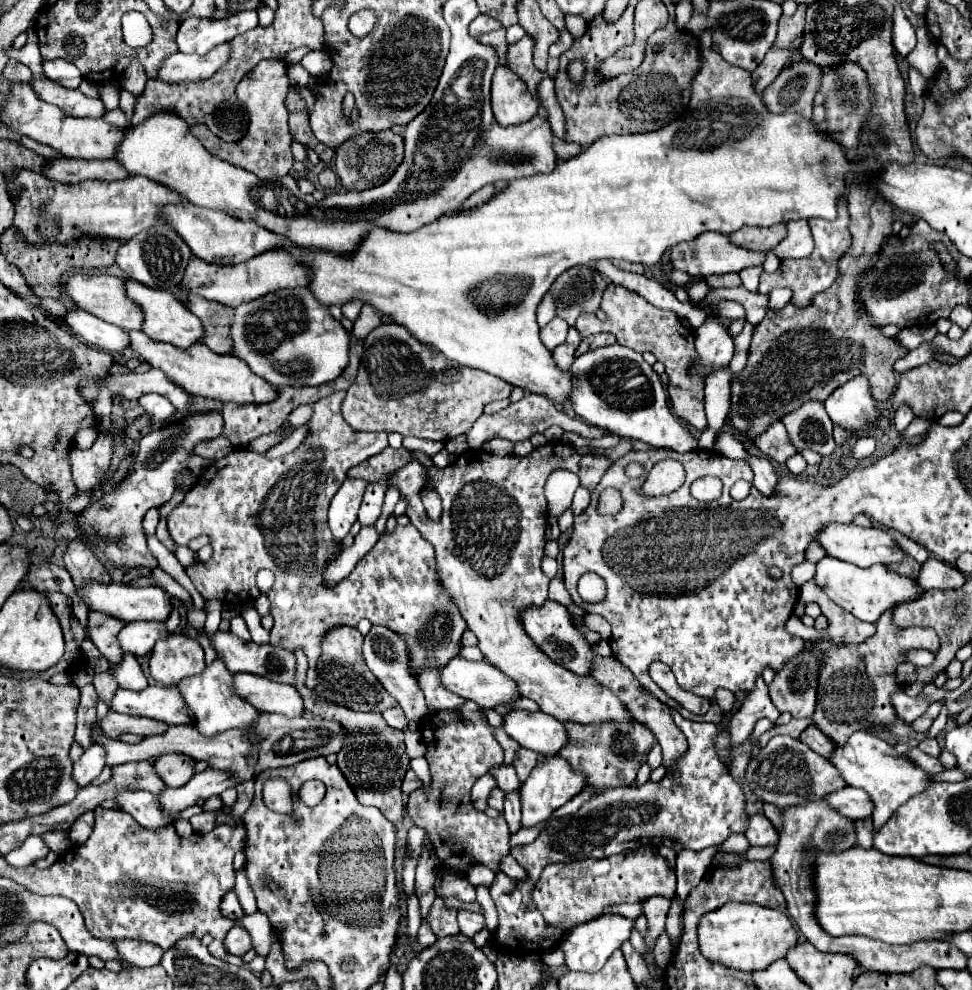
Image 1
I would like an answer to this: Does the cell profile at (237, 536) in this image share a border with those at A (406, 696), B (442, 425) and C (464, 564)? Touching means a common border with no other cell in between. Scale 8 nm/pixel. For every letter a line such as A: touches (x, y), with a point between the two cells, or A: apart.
A: touches (405, 646)
B: touches (351, 426)
C: touches (439, 575)

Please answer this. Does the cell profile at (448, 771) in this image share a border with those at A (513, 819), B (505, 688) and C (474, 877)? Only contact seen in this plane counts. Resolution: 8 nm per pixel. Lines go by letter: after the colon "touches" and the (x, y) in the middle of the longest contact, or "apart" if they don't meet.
A: touches (507, 825)
B: touches (475, 703)
C: touches (480, 865)

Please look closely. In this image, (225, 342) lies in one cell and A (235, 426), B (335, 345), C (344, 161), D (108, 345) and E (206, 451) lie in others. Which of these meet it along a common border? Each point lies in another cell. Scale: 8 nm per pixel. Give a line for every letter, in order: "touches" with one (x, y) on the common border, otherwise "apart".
A: apart
B: touches (230, 331)
C: apart
D: apart
E: apart

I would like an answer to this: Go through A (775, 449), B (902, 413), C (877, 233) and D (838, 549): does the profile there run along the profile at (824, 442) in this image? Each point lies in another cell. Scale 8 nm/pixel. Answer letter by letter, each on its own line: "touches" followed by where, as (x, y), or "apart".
A: touches (788, 436)
B: apart
C: touches (801, 406)
D: apart

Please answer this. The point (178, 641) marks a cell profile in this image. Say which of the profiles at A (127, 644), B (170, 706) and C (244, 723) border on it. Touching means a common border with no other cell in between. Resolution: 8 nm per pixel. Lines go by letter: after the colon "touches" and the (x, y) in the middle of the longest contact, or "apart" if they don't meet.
A: touches (159, 640)
B: touches (167, 686)
C: touches (191, 675)

